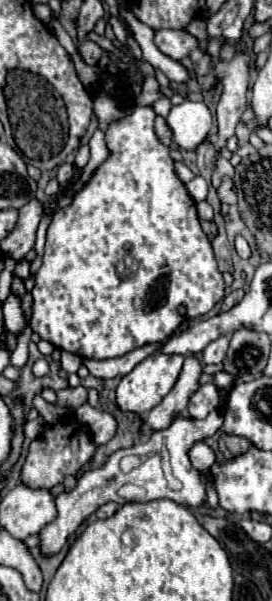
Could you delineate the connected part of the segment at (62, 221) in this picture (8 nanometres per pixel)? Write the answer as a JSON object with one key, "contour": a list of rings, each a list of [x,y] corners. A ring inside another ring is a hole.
{"contour":[[[136,107],[132,115],[126,119],[112,123],[106,131],[106,143],[110,149],[110,157],[92,173],[90,181],[74,195],[72,203],[64,209],[58,209],[52,225],[48,227],[46,233],[46,247],[44,247],[44,257],[42,257],[42,267],[36,273],[36,281],[32,287],[32,297],[34,297],[34,313],[32,313],[32,329],[44,339],[50,341],[54,347],[76,353],[86,359],[110,359],[110,357],[120,357],[126,355],[132,349],[142,347],[144,343],[154,343],[154,341],[164,341],[168,339],[178,325],[182,323],[184,317],[188,319],[198,319],[206,315],[222,297],[224,297],[224,279],[222,273],[216,267],[212,243],[206,237],[206,233],[200,227],[200,219],[196,213],[196,201],[188,195],[186,185],[178,179],[174,171],[174,159],[170,157],[170,147],[160,143],[156,131],[154,131],[154,119],[156,113],[152,107]]]}

